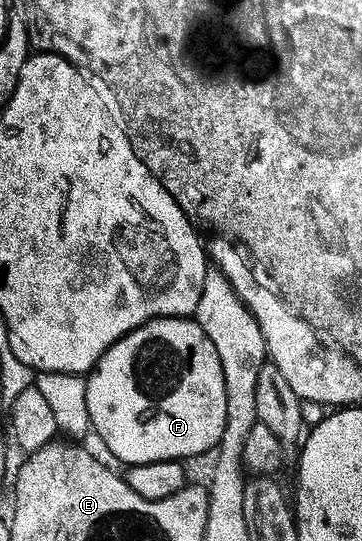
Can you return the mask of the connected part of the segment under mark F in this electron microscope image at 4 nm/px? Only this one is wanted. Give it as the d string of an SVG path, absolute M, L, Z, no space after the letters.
M155 317L153 321L136 327L128 335L124 335L98 360L92 372L85 378L87 389L88 415L93 432L98 432L100 440L106 444L106 449L118 461L123 461L123 466L143 465L153 461L177 461L194 457L197 453L209 454L217 446L224 435L226 416L228 415L228 395L224 387L224 371L220 367L220 355L216 355L216 347L212 347L212 339L204 335L198 322L190 317Z

